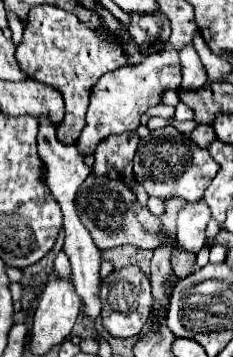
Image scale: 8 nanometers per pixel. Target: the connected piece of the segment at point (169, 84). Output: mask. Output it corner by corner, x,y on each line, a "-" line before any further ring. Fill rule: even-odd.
169,45
163,51
153,51
147,55
139,65
125,65
117,71
105,73
91,91
91,105
87,109
87,125
81,131
75,147
81,155
91,155
99,141
109,135
119,135
125,131
137,131
141,125
141,115
161,103
161,93
165,89
177,89
181,83
181,63
179,53
173,51

